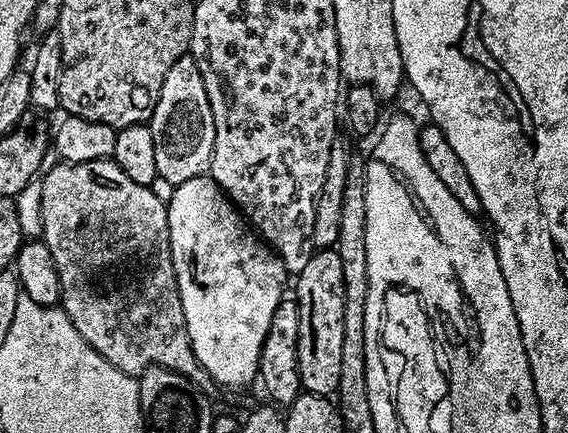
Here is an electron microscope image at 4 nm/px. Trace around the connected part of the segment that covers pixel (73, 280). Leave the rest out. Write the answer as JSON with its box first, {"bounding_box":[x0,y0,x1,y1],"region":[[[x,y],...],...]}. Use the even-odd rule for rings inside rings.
{"bounding_box":[41,158,209,385],"region":[[[111,158],[80,164],[55,162],[49,168],[41,176],[41,239],[49,254],[53,254],[63,291],[61,307],[69,322],[73,322],[81,338],[85,338],[94,352],[99,352],[126,376],[138,378],[155,365],[173,370],[194,384],[206,385],[209,377],[193,354],[177,274],[173,270],[168,201],[157,198],[151,185],[133,182],[133,178],[129,178],[129,174],[125,174],[125,170],[121,170],[121,166]],[[118,268],[119,288],[115,288]]]}

